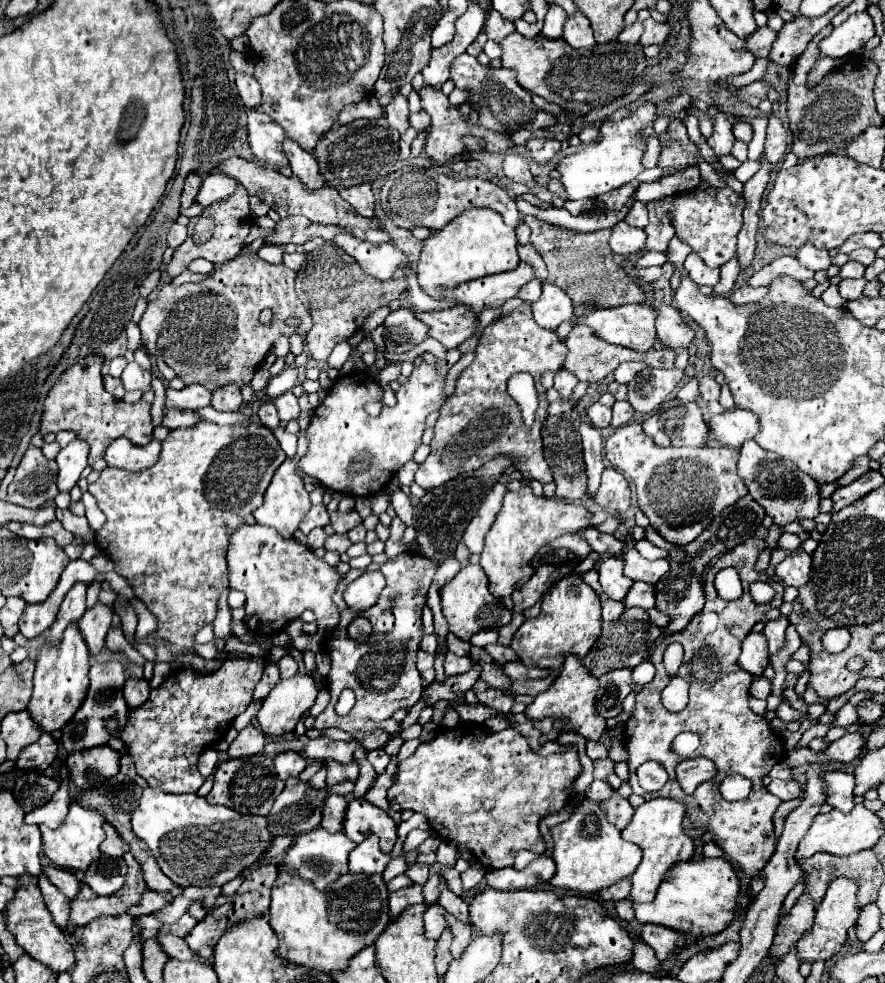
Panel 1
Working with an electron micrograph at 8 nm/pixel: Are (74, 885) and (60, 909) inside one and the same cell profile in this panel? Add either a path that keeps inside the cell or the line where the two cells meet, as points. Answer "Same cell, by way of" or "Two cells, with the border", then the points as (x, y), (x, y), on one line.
Two cells, with the border (42, 873), (62, 894), (71, 899)

